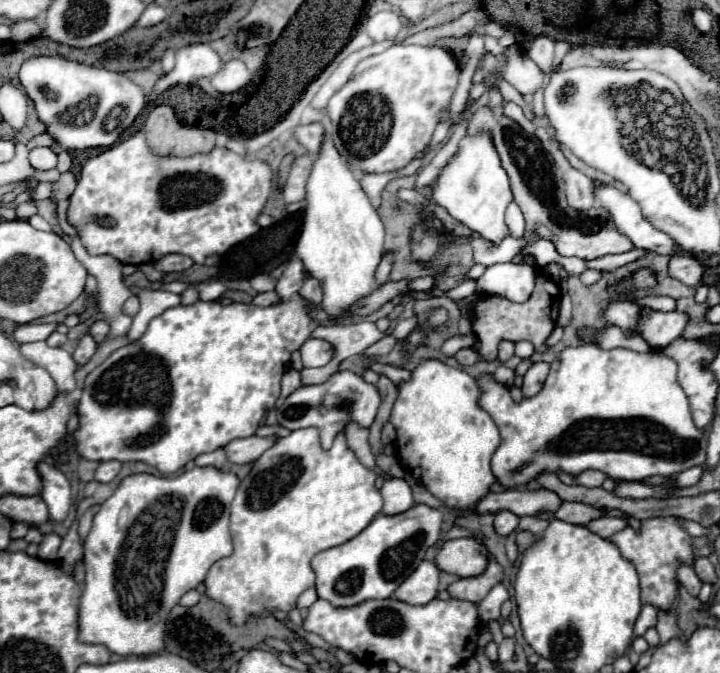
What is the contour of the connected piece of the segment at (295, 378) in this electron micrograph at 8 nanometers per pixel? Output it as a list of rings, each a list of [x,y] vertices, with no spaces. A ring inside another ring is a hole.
[[[290,368],[290,370],[284,374],[284,378],[282,378],[282,394],[280,394],[280,402],[282,402],[290,392],[294,392],[294,390],[300,388],[300,386],[302,386],[302,382],[300,382],[300,372],[294,370],[294,368]]]

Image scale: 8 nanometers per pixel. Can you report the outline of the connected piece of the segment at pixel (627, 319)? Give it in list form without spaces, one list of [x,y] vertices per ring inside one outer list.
[[[614,296],[610,306],[604,310],[604,316],[606,316],[608,324],[616,324],[616,326],[622,326],[624,330],[634,332],[640,312],[642,312],[642,308],[638,304],[634,304],[632,300]]]

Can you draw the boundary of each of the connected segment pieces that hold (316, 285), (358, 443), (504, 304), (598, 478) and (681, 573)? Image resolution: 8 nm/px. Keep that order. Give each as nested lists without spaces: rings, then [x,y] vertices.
[[[306,276],[306,282],[304,282],[300,294],[302,294],[308,302],[312,302],[312,304],[318,306],[320,300],[322,300],[322,288],[320,288],[320,282],[318,282],[316,278],[312,278],[312,276]]]
[[[348,422],[344,432],[346,432],[348,440],[352,442],[352,450],[362,460],[362,464],[366,464],[368,468],[376,468],[376,460],[374,460],[374,454],[370,450],[370,444],[368,444],[368,432],[370,430],[358,426],[356,422]]]
[[[542,274],[536,278],[536,288],[530,300],[524,304],[514,304],[510,300],[502,300],[500,296],[482,296],[482,300],[478,300],[474,306],[474,322],[472,322],[474,332],[482,342],[480,356],[486,362],[494,362],[498,358],[500,340],[510,340],[510,342],[528,340],[534,344],[536,352],[546,350],[546,338],[552,334],[556,326],[558,308],[560,308],[560,290],[548,276]]]
[[[586,470],[582,472],[580,476],[576,476],[576,482],[582,484],[582,486],[588,486],[588,488],[594,488],[594,486],[602,486],[602,482],[606,480],[608,476],[604,472],[598,472],[598,470]]]
[[[680,566],[680,568],[678,568],[678,582],[680,582],[692,596],[698,596],[698,592],[700,592],[700,588],[702,588],[700,578],[696,576],[696,572],[694,572],[690,566]]]

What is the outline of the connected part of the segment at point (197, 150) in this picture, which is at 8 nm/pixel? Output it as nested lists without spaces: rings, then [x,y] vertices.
[[[166,104],[148,114],[144,132],[148,146],[160,156],[192,156],[210,152],[216,146],[218,136],[214,130],[182,124],[172,106]]]

